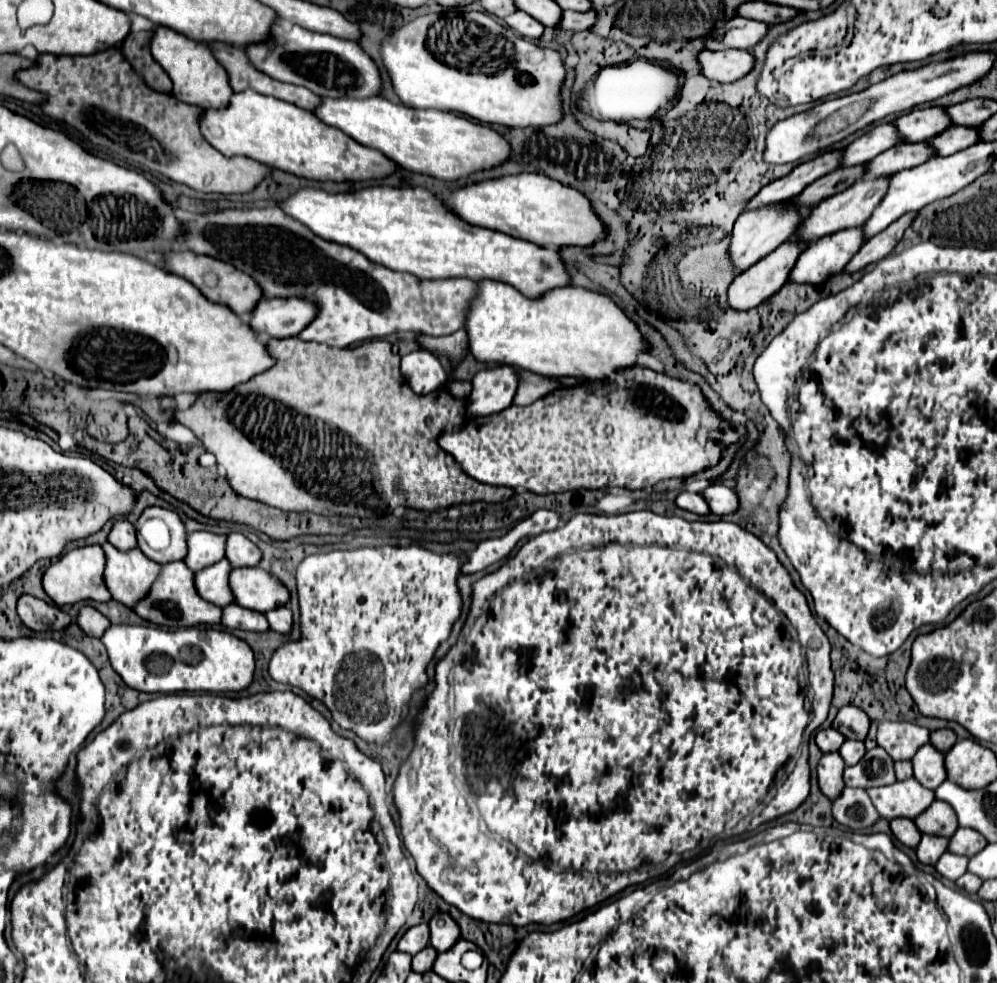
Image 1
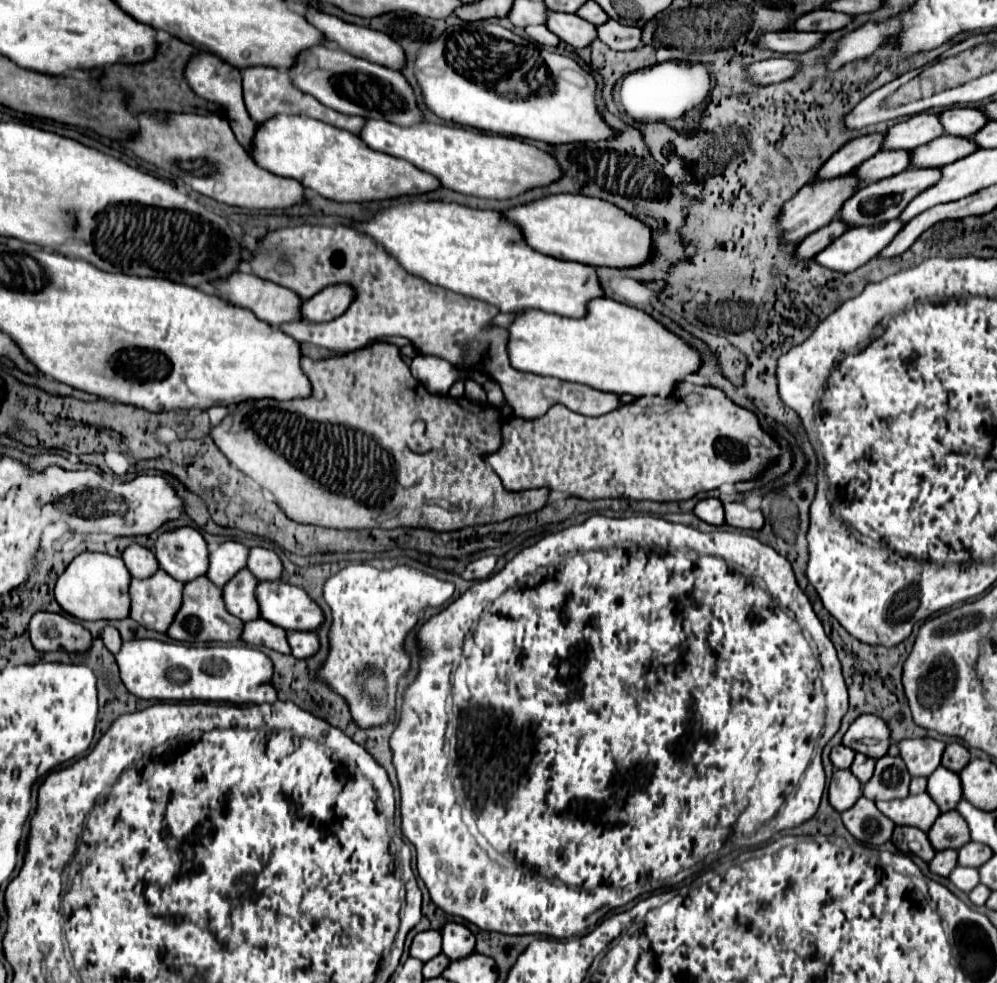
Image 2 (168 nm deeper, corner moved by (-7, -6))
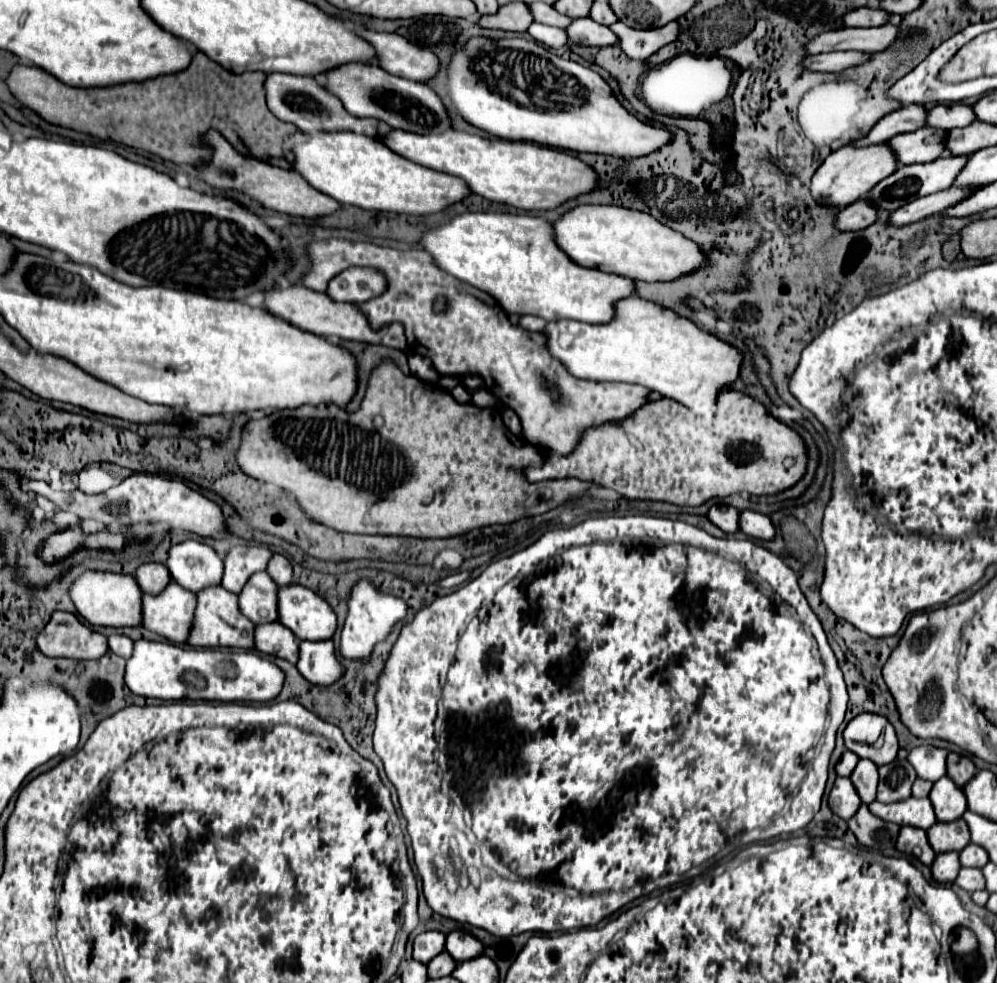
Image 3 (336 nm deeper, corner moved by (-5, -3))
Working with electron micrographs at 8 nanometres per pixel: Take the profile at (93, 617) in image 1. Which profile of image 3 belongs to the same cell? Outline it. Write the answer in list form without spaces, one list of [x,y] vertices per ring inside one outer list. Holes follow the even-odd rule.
[[[111,635],[109,637],[109,649],[119,657],[129,659],[133,655],[133,641],[125,635]]]

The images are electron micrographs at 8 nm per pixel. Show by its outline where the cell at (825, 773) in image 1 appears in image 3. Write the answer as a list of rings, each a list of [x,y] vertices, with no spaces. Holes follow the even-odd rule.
[[[837,777],[829,795],[829,807],[835,815],[839,815],[845,821],[849,821],[853,813],[857,813],[857,809],[861,807],[861,799],[849,777]]]

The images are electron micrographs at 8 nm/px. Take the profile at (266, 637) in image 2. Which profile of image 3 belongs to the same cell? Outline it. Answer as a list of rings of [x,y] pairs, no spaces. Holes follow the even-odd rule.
[[[263,623],[255,627],[255,647],[261,653],[281,657],[295,665],[297,645],[299,645],[299,639],[281,623]]]

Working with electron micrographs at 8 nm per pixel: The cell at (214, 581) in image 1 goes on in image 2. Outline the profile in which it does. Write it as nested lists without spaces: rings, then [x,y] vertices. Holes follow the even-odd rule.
[[[239,570],[225,586],[223,586],[223,602],[227,612],[241,618],[243,622],[259,618],[259,606],[255,600],[257,578],[249,570]]]

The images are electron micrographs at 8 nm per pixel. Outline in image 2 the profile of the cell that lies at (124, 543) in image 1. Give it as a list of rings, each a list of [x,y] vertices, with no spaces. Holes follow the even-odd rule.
[[[137,542],[129,544],[123,550],[123,562],[125,562],[127,570],[131,572],[131,576],[137,576],[137,578],[147,578],[147,576],[155,574],[155,570],[159,568],[153,552]]]

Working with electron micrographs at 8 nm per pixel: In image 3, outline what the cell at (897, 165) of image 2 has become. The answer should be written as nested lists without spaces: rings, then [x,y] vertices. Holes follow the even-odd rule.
[[[917,129],[911,133],[901,133],[889,139],[891,149],[895,151],[901,165],[911,163],[929,163],[939,159],[945,149],[941,149],[941,141],[945,141],[945,133],[937,133],[937,129]]]

